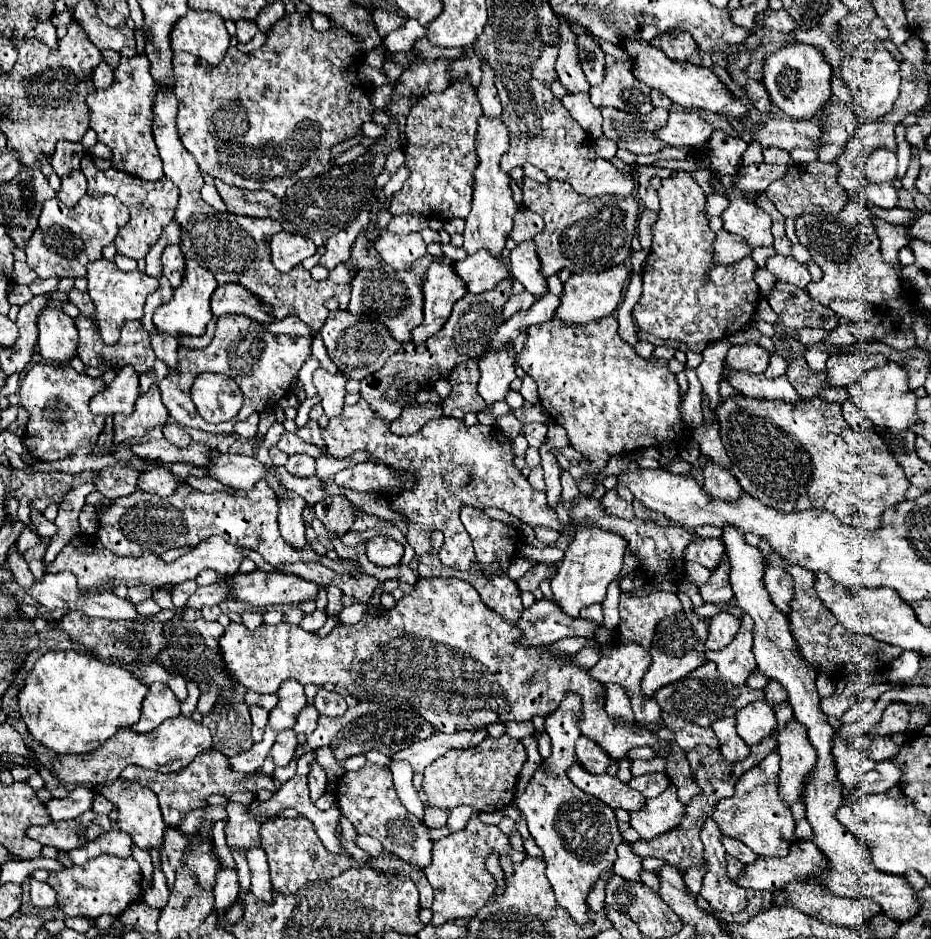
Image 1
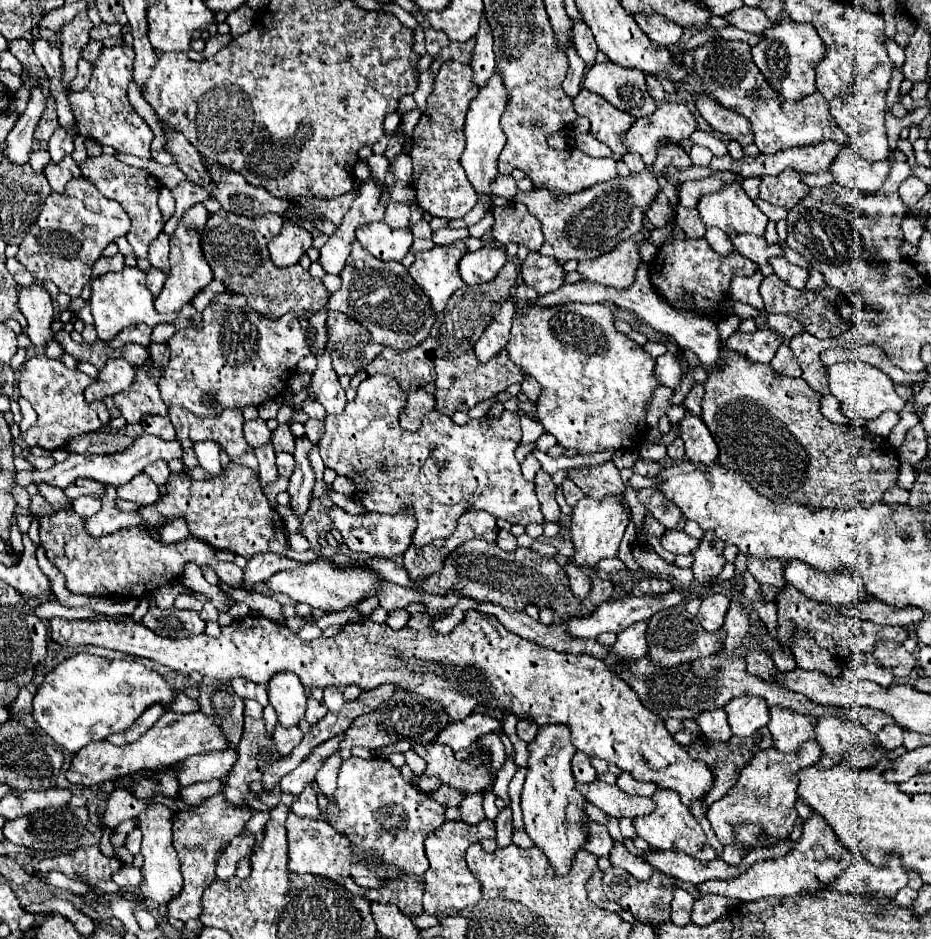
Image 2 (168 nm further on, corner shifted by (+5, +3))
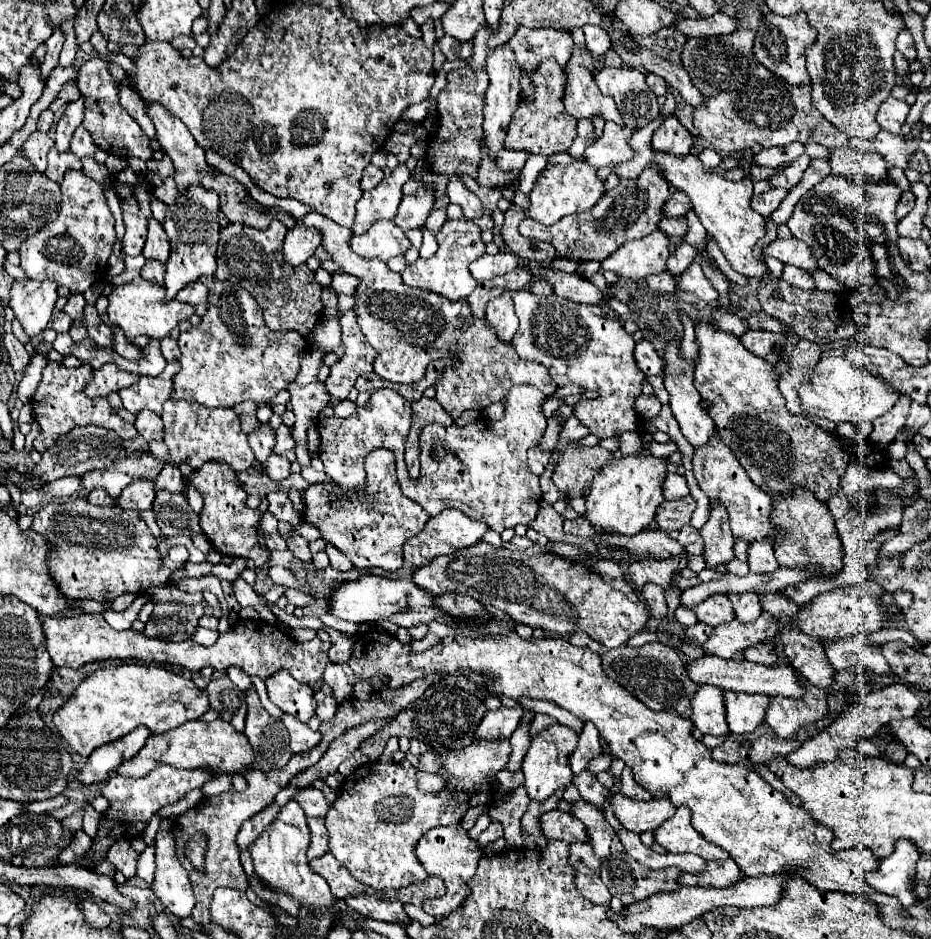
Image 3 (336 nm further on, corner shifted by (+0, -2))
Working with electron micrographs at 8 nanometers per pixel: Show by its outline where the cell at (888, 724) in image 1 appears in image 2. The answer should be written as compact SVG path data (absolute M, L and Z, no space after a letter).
M898 724L894 726L884 726L880 732L878 732L878 742L890 750L890 748L896 748L896 746L902 746L902 728Z

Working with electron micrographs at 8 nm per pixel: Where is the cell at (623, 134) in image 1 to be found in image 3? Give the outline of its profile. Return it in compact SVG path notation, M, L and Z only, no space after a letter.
M573 47L571 59L565 65L565 75L569 81L563 97L565 109L577 119L603 115L607 121L621 123L621 115L617 111L615 101L611 97L605 97L595 85L593 65L595 57L587 47Z

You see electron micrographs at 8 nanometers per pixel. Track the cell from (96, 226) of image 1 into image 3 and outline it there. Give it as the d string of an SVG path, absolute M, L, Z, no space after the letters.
M83 171L65 173L59 187L65 203L61 203L57 219L49 221L45 229L39 229L29 241L21 243L21 269L29 279L53 279L55 283L69 287L71 293L83 293L101 279L107 267L115 243L115 219L107 207L103 187Z

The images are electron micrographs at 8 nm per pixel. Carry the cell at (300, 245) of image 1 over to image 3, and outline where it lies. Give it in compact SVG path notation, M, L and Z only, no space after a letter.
M297 225L285 237L285 247L283 247L285 261L293 267L305 263L315 253L315 249L321 245L321 241L323 241L321 231Z

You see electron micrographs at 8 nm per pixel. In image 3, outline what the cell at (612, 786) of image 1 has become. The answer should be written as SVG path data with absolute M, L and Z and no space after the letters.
M621 793L611 799L613 811L619 823L635 833L655 831L663 821L667 821L675 813L675 805L669 797L653 797L649 801L635 801Z

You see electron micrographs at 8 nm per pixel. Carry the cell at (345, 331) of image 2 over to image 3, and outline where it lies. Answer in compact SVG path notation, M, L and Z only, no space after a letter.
M347 311L341 317L341 327L343 327L341 341L347 351L345 351L345 357L331 367L331 375L325 381L327 391L337 401L347 399L351 387L355 385L355 379L361 373L373 371L373 361L377 355L377 351L367 343L365 335L361 333L355 317L357 317L355 311Z

